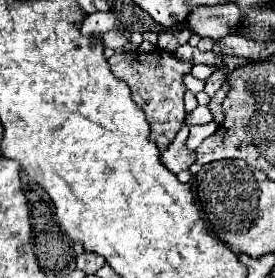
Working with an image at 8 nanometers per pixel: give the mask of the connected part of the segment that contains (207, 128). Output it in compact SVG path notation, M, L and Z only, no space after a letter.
M210 121L210 123L204 123L204 125L192 125L190 127L190 137L188 137L188 149L198 149L198 145L206 139L206 137L210 137L214 131L218 129L218 125L214 123L214 121Z

